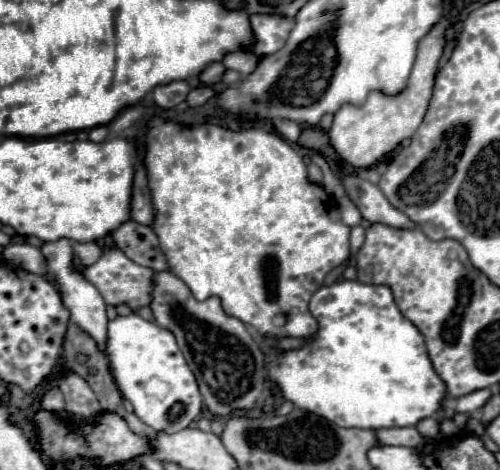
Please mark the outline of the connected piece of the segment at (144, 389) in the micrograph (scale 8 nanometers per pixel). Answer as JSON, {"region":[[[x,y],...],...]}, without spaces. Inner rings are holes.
{"region":[[[129,314],[129,316],[117,316],[115,320],[109,322],[109,340],[107,340],[107,350],[105,356],[109,360],[109,366],[113,368],[113,378],[123,394],[123,398],[127,398],[133,408],[135,414],[149,424],[155,432],[179,432],[183,428],[189,426],[189,422],[193,422],[203,406],[203,398],[199,392],[199,386],[195,382],[195,376],[187,364],[187,360],[183,358],[177,340],[173,336],[173,332],[169,332],[163,326],[157,326],[155,322],[143,320],[139,314]]]}

